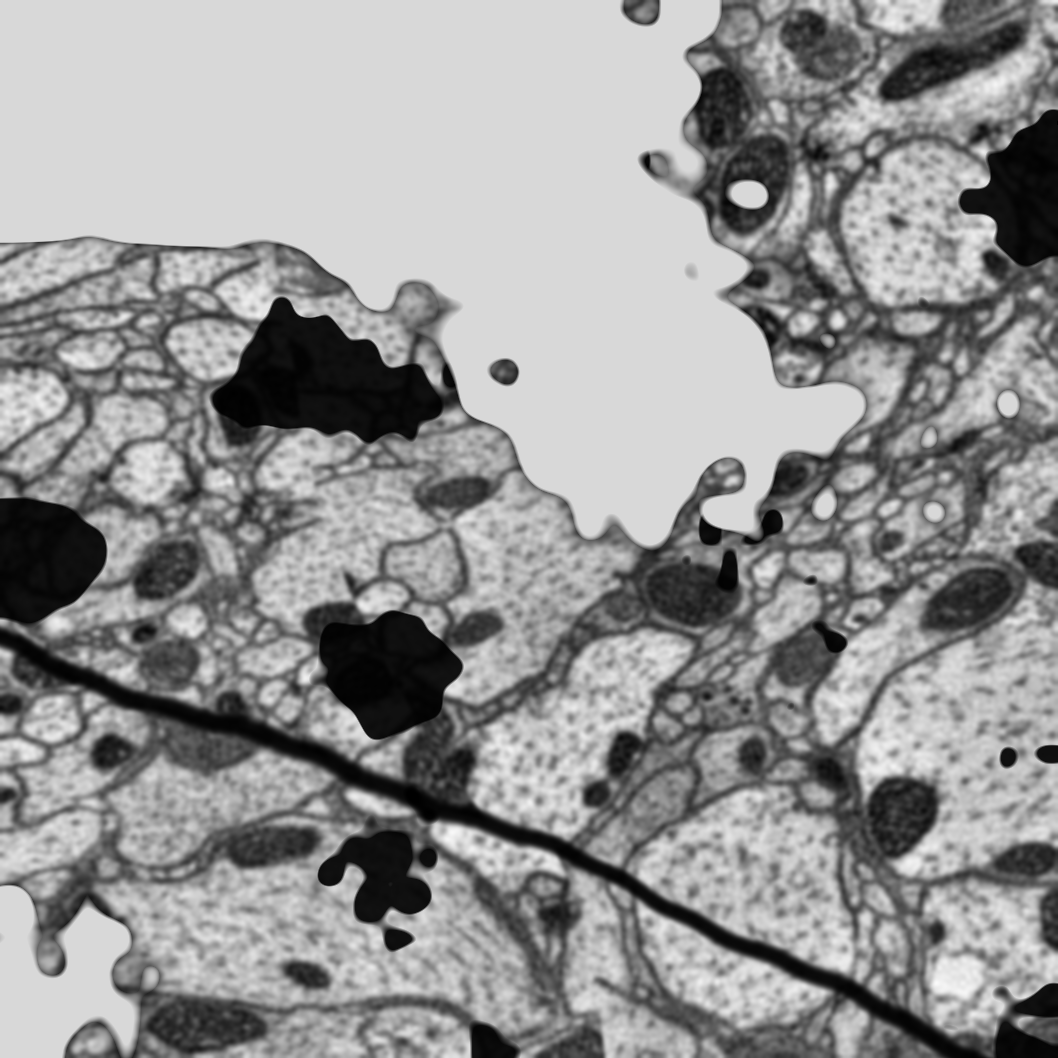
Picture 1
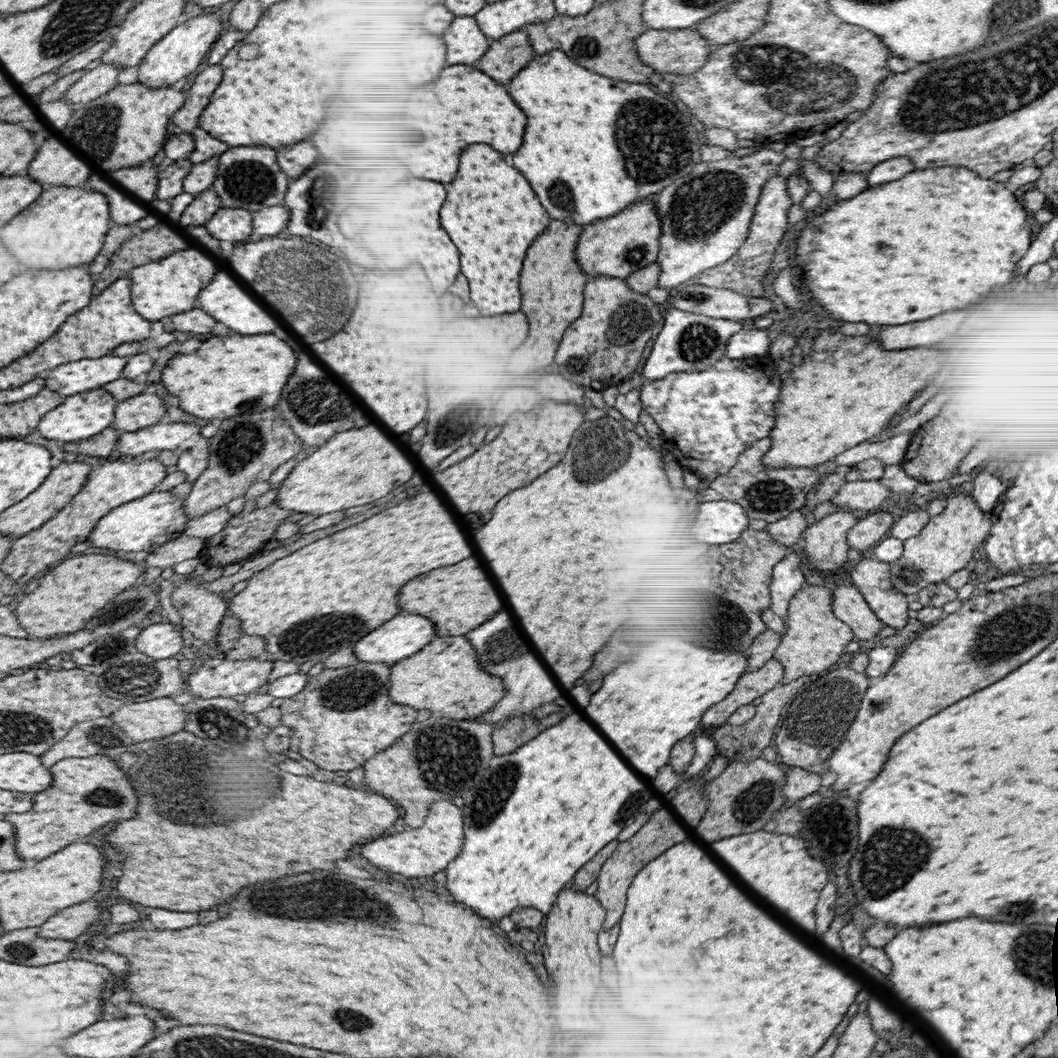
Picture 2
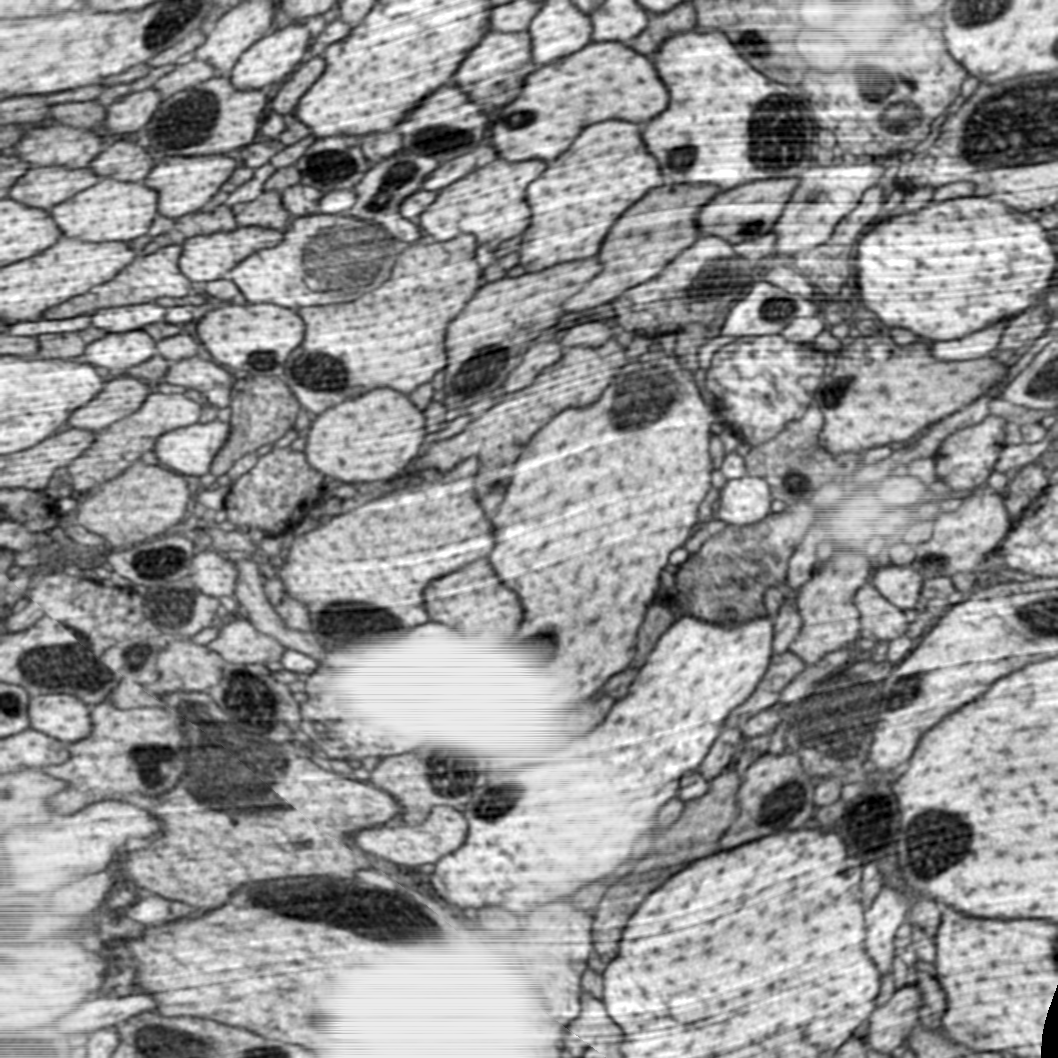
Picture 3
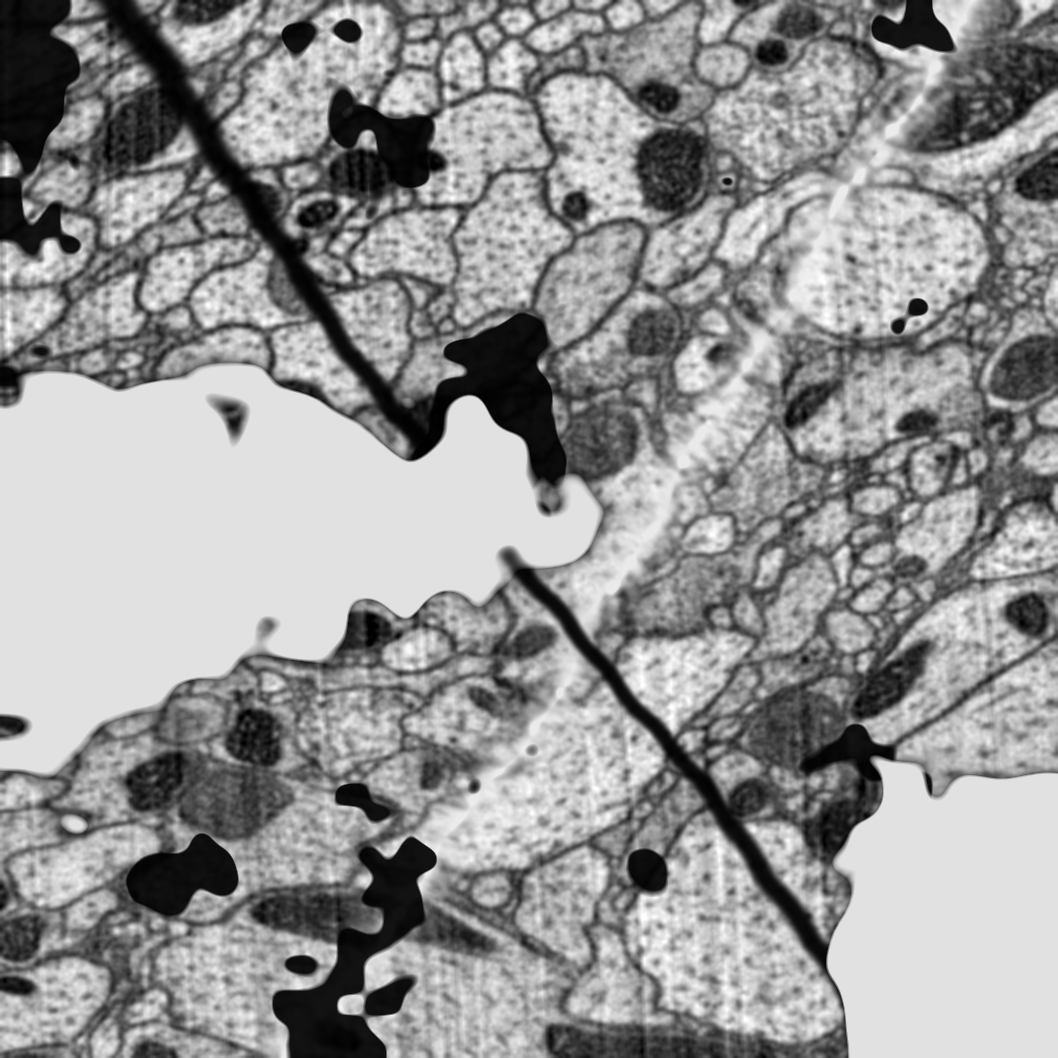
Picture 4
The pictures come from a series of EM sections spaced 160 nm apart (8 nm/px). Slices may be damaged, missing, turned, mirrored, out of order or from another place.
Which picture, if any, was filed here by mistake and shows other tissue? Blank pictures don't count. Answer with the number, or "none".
none

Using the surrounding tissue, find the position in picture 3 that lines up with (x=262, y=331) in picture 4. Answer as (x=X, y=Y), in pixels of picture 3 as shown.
(x=298, y=306)

